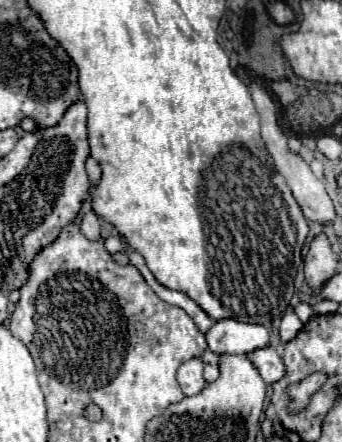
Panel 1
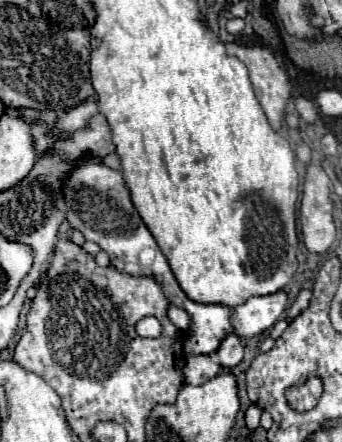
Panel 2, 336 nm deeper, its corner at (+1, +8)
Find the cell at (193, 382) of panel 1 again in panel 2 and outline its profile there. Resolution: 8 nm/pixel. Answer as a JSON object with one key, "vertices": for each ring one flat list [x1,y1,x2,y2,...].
{"vertices":[[188,356,186,366,184,366,184,382,186,384,204,384,206,380,210,380,212,376,216,376,222,370,220,364,214,364,214,360,210,356]]}

